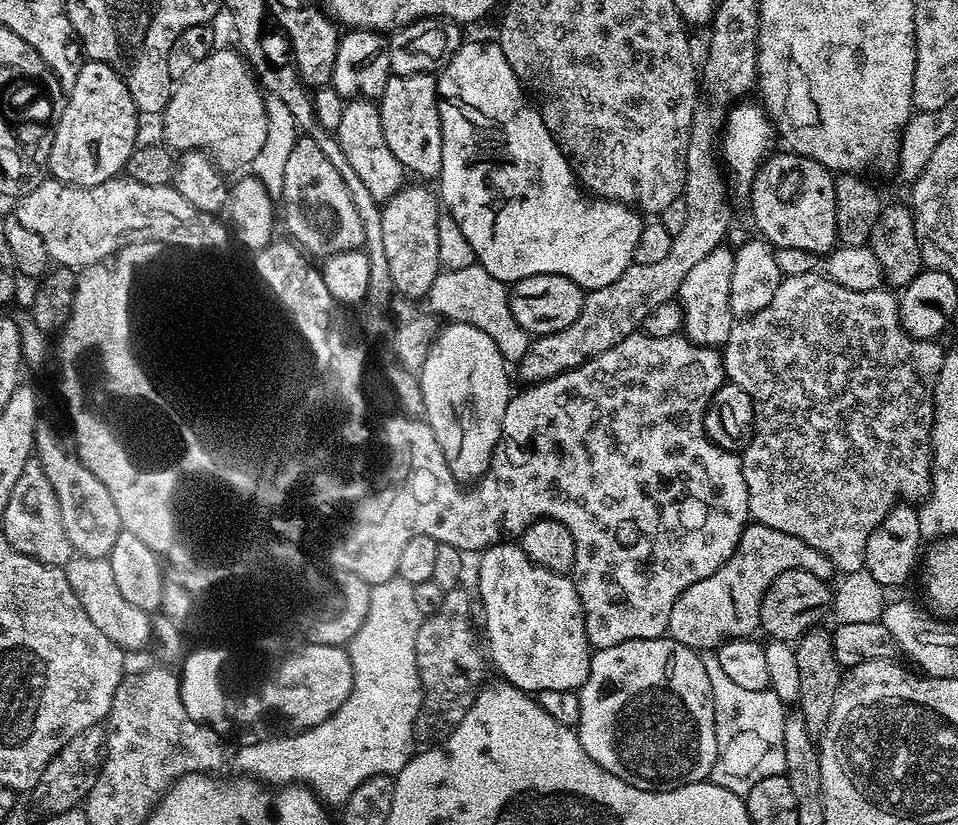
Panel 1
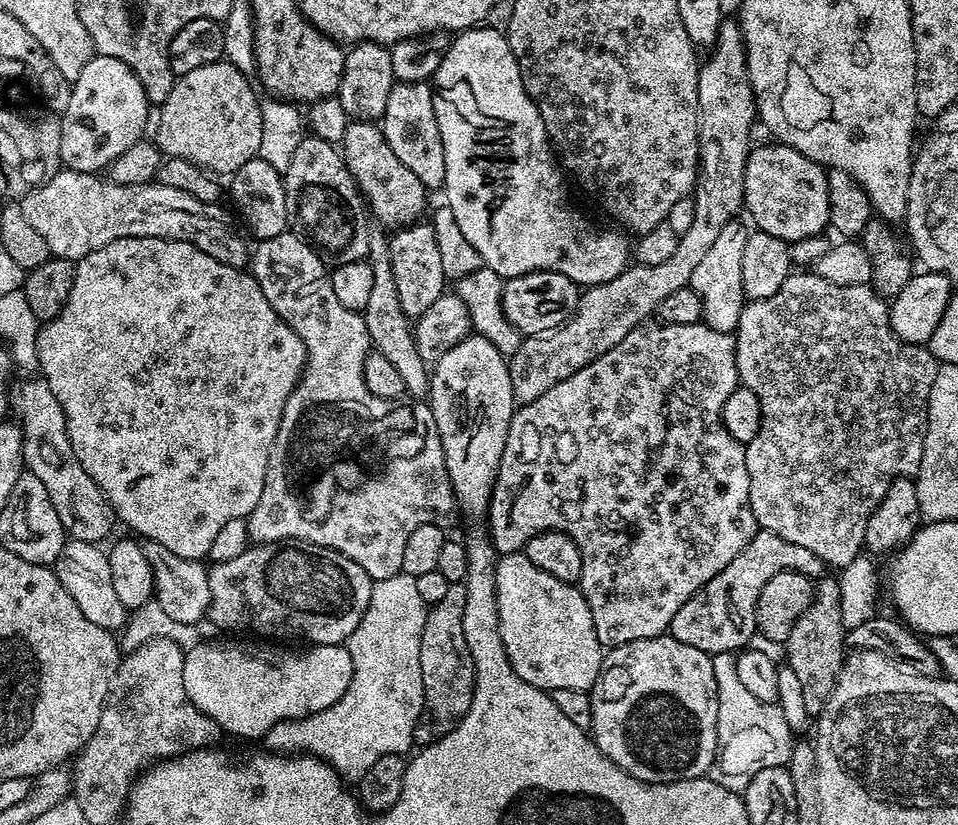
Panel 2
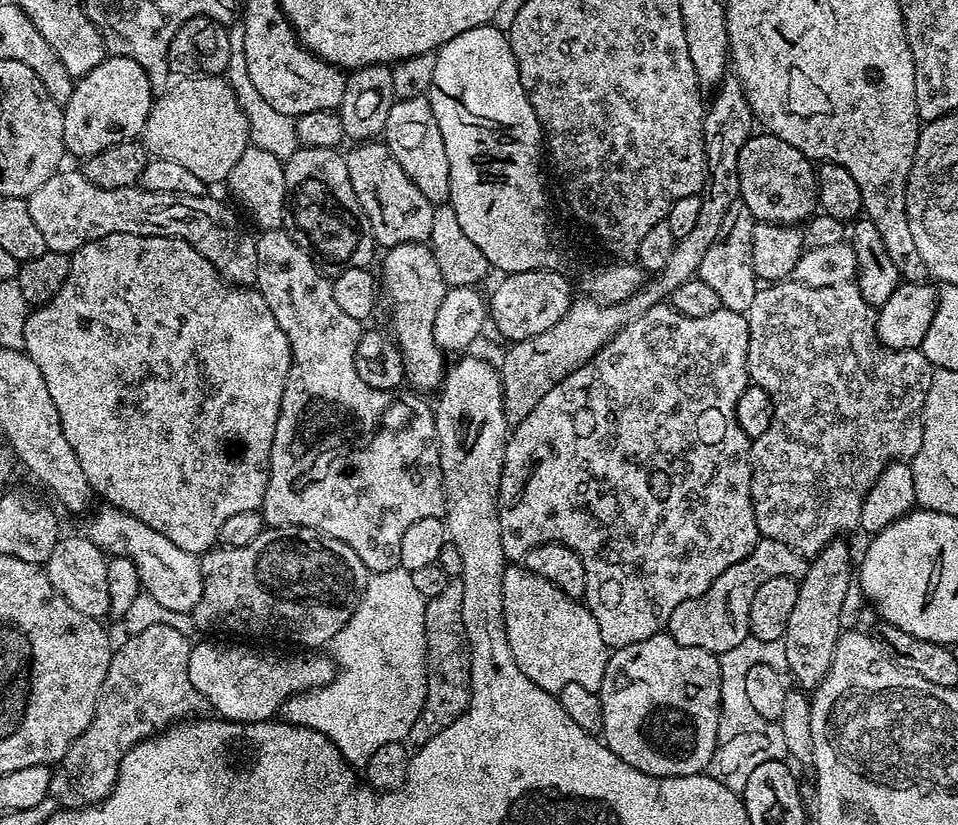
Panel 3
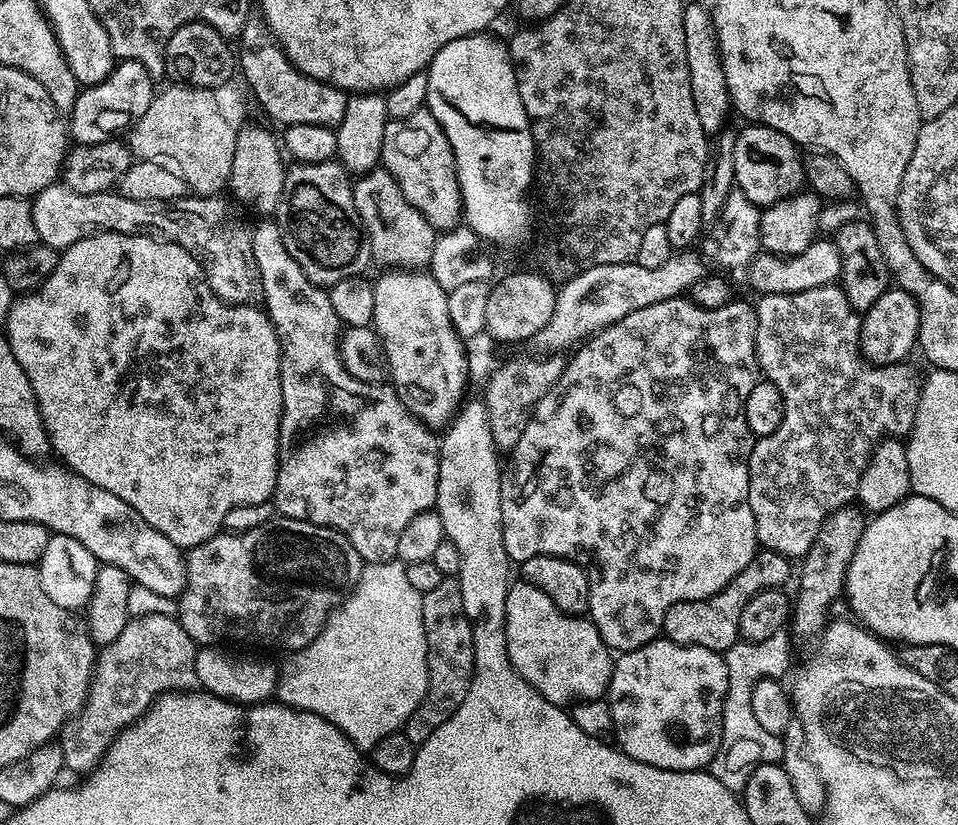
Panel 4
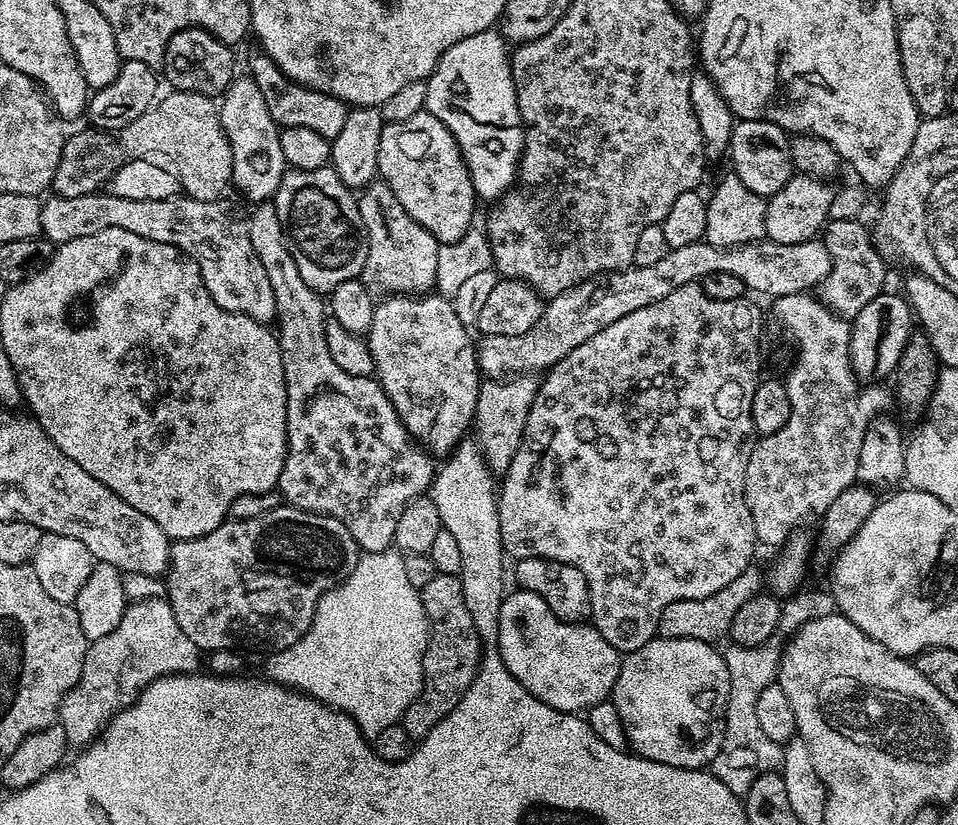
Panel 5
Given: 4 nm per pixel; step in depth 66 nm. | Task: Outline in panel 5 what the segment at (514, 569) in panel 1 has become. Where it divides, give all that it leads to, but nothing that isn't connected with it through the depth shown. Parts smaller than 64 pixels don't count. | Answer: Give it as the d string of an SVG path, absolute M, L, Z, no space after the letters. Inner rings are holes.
M515 591L505 595L498 614L495 647L506 670L510 670L534 698L559 712L580 714L609 699L618 678L621 653L610 646L591 623L567 624L552 613L538 594Z

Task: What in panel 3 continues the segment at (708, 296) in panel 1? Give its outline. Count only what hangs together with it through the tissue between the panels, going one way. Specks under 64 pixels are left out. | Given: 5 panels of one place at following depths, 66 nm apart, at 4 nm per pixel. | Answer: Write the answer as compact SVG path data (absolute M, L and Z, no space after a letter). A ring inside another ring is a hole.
M736 199L727 210L718 238L710 244L706 255L699 263L697 279L700 279L718 293L721 307L731 312L747 313L754 302L754 294L759 291L758 282L753 274L753 226L756 223L749 207L741 199Z

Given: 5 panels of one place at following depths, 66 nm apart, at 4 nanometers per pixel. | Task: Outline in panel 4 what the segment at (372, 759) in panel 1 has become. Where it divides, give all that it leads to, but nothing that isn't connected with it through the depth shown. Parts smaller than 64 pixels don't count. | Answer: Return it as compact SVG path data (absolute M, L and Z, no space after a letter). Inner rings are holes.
M397 559L387 560L381 564L368 564L358 578L356 588L344 599L344 603L329 616L324 628L318 634L318 638L314 638L314 642L310 642L302 650L291 653L285 660L288 661L285 662L284 668L282 664L278 672L274 696L279 703L284 704L287 708L297 708L303 712L318 714L326 722L330 722L338 730L342 730L342 734L346 734L346 738L352 745L361 750L370 750L374 746L378 746L378 742L382 742L382 738L386 738L386 734L401 731L404 723L412 717L414 710L418 710L418 706L424 703L428 695L428 643L422 622L422 594L418 590L414 590L414 586L410 586L410 581L406 579L404 565Z

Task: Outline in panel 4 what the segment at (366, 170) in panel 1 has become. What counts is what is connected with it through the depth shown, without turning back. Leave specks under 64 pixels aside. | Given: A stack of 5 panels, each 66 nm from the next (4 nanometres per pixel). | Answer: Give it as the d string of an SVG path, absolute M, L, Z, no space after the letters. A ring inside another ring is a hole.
M376 166L353 183L352 193L354 206L358 206L358 214L368 232L373 261L377 265L385 264L382 266L388 270L427 269L434 254L437 229L432 227L432 223L418 209L410 206L396 179L382 166Z

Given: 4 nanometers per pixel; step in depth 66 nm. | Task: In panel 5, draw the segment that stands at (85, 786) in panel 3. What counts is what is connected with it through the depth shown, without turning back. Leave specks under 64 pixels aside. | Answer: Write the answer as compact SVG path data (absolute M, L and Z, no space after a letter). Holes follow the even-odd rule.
M133 599L118 626L114 626L106 638L89 643L82 674L60 704L58 722L62 730L66 730L69 745L80 750L91 744L117 712L128 708L140 697L146 685L163 676L197 671L201 667L200 656L201 649L186 638L167 599Z

